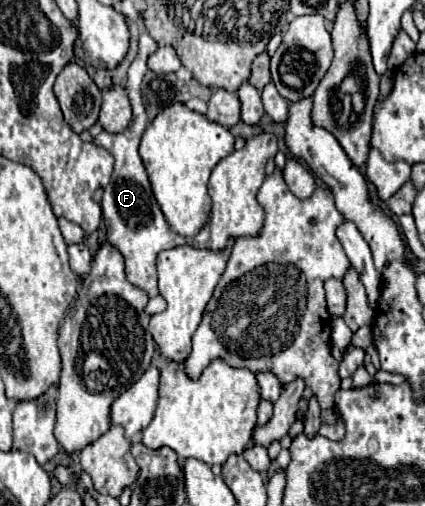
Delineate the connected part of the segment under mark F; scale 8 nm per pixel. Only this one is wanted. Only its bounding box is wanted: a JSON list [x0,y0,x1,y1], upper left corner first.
[94,30,186,298]

